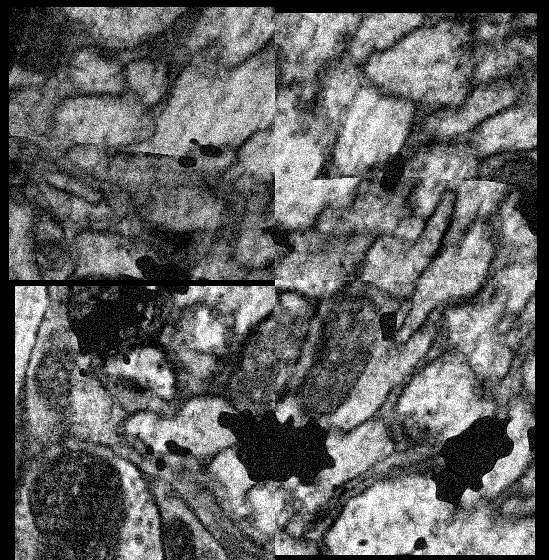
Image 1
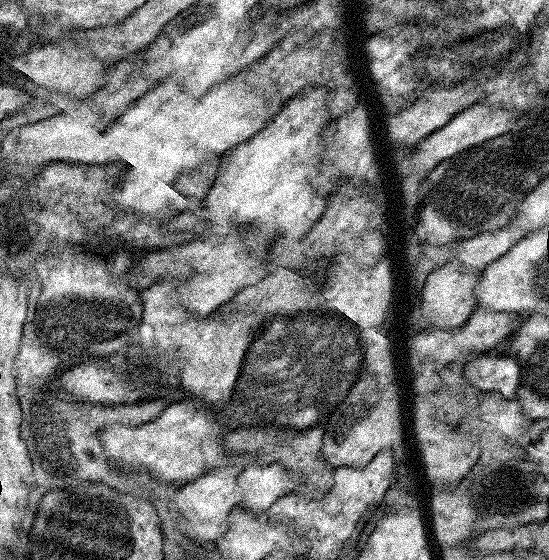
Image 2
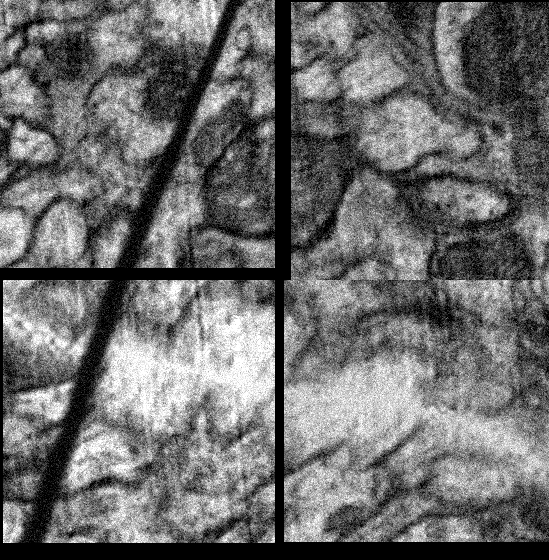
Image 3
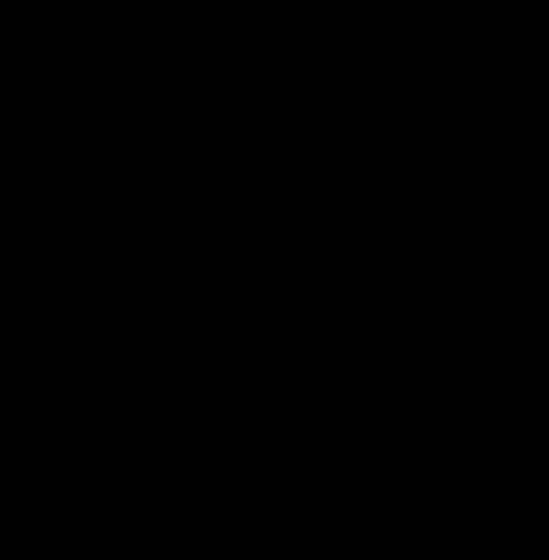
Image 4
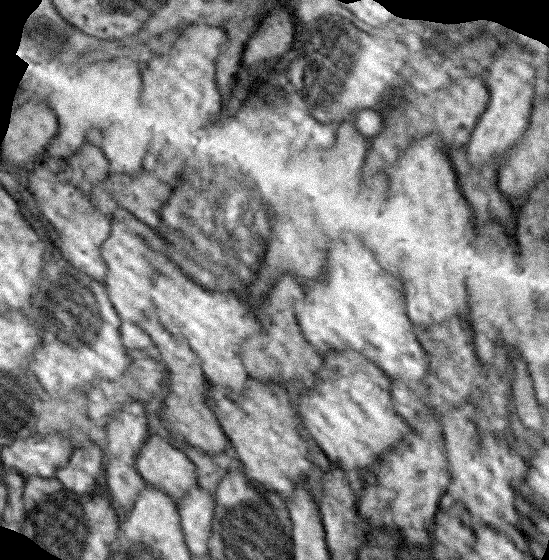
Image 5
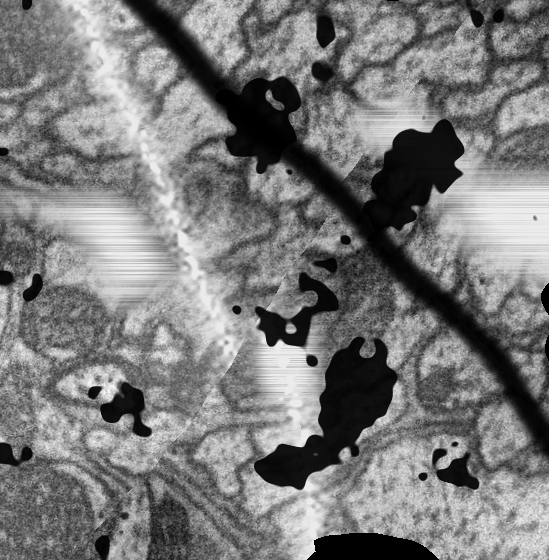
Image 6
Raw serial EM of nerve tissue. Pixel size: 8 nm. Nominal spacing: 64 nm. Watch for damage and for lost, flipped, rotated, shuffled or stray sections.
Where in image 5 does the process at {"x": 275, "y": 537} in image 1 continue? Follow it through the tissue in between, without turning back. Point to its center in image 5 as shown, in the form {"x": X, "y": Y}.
{"x": 24, "y": 130}

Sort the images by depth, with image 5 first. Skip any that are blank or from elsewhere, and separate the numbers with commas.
5, 2, 3, 6, 1

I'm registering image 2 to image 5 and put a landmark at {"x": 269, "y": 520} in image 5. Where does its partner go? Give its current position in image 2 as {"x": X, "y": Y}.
{"x": 446, "y": 185}

